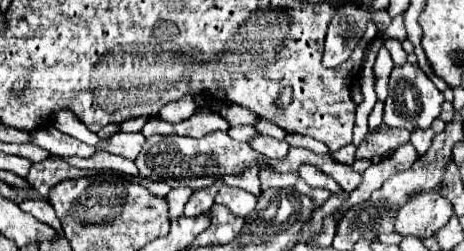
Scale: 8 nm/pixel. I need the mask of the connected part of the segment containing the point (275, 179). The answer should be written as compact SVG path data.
M269 169L269 171L261 171L259 177L261 177L261 189L265 191L269 187L287 187L291 183L291 179L297 177L297 173L293 173L293 175L279 175L277 171Z

